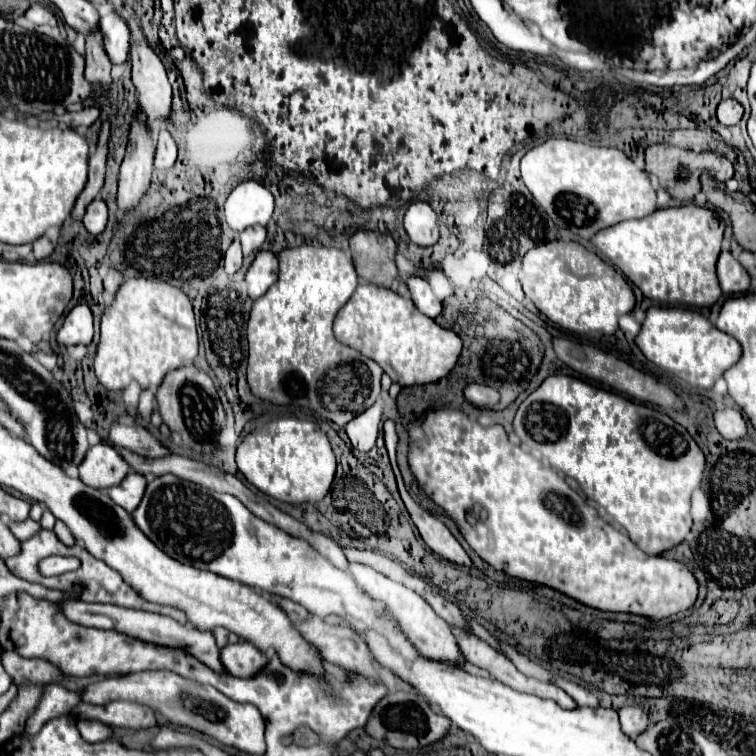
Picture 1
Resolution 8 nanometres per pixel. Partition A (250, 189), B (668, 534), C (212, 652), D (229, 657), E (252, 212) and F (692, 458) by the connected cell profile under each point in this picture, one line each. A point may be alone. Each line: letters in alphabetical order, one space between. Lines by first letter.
A E
B F
C
D

